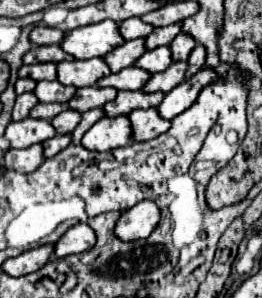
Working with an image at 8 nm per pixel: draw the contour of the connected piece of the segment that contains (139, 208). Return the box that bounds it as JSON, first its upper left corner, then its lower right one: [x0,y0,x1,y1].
[114,200,160,242]

